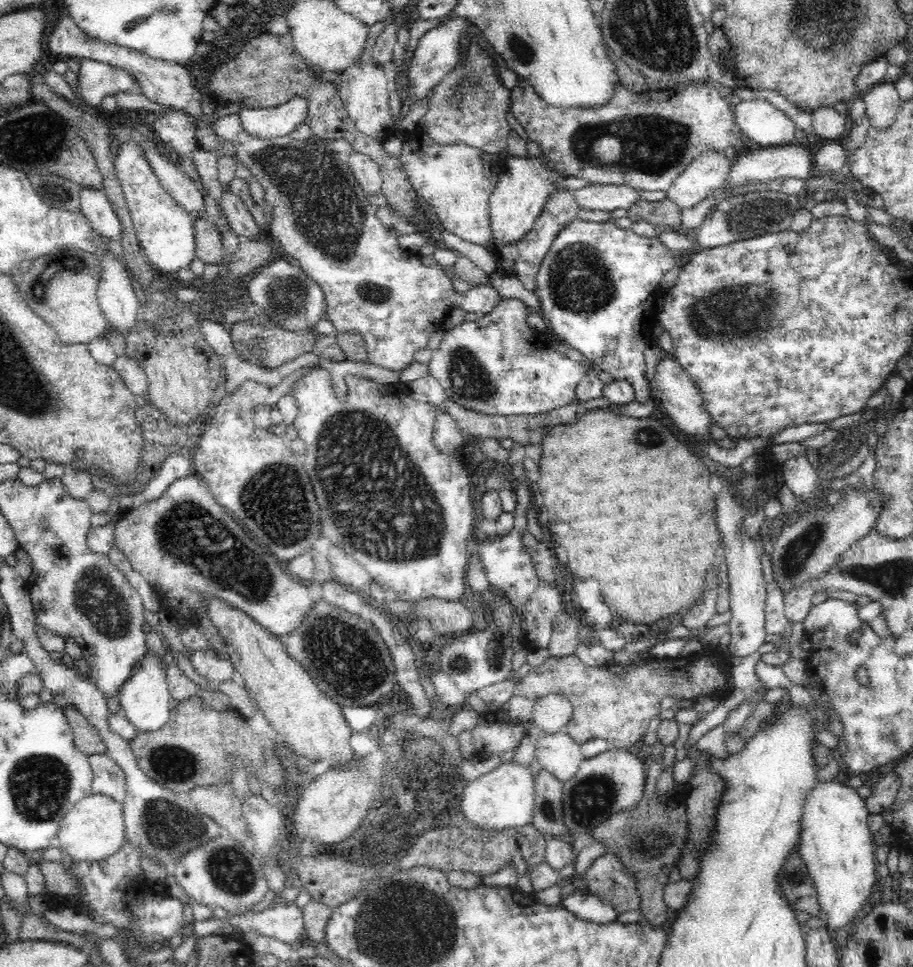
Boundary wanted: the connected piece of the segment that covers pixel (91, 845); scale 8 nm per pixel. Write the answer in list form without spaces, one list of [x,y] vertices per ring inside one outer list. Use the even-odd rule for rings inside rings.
[[[91,794],[79,800],[61,820],[56,844],[74,861],[96,862],[106,860],[122,848],[125,840],[125,822],[122,804],[112,797]]]

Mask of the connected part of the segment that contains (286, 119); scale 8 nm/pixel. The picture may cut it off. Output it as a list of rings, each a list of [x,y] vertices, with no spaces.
[[[294,96],[274,108],[243,107],[237,112],[242,128],[262,140],[289,136],[302,123],[308,110],[305,96]]]

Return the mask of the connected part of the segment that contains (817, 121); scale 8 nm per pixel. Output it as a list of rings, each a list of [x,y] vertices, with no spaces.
[[[820,106],[811,112],[813,132],[826,141],[843,140],[849,130],[847,113],[841,114],[833,106]]]

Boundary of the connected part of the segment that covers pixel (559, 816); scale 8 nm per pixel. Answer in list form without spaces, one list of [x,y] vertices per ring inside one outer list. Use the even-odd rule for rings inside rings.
[[[543,769],[535,777],[531,824],[548,838],[560,837],[570,832],[564,823],[562,788],[563,782],[549,771]]]

